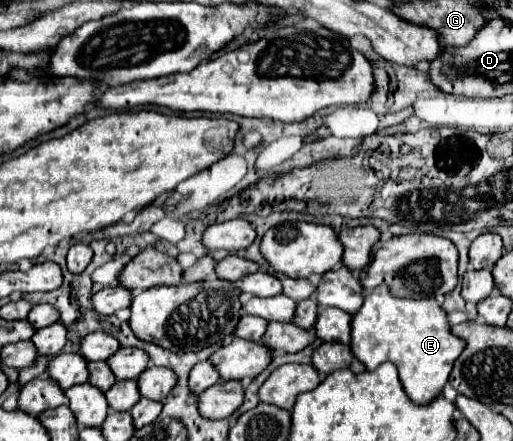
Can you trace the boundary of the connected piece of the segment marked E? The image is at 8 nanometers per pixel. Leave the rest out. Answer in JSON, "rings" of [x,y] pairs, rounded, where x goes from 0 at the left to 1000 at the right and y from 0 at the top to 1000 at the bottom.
{"rings":[[[743,644],[743,653],[731,653],[712,671],[712,689],[688,717],[684,789],[715,839],[731,839],[754,816],[766,821],[778,839],[793,898],[813,916],[828,916],[860,893],[883,821],[906,789],[906,771],[879,757],[871,707],[852,689],[848,676],[774,676],[758,662],[758,649]]]}

